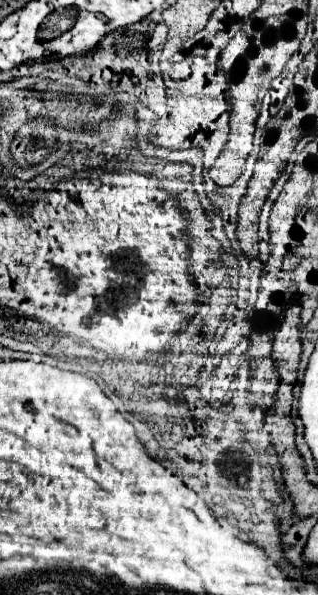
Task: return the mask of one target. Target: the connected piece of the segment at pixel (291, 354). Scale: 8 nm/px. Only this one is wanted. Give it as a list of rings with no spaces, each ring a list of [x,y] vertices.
[[[287,317],[283,319],[275,341],[273,341],[273,359],[279,367],[279,377],[283,381],[295,381],[301,359],[301,329],[287,327]]]

